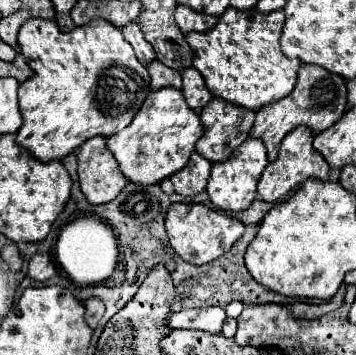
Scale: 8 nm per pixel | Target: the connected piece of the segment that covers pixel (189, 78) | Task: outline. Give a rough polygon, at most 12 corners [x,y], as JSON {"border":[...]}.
{"border":[[193,66],[183,70],[189,108],[201,112],[213,98]]}

